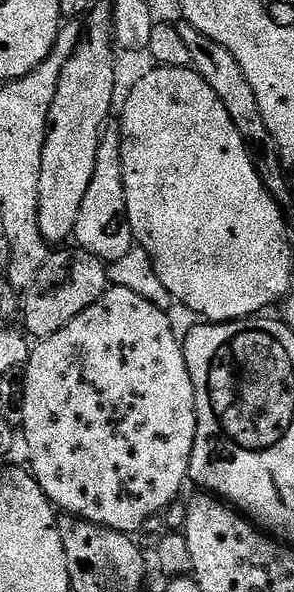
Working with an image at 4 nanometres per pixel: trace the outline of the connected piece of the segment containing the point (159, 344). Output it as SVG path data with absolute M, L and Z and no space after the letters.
M109 286L104 296L94 301L90 309L78 313L78 317L74 317L70 325L58 329L58 333L54 333L49 339L39 340L31 348L22 372L25 385L22 431L24 431L24 443L28 446L28 459L32 462L30 470L53 507L69 516L85 519L115 531L136 533L139 527L146 526L156 514L157 518L173 502L181 498L180 490L183 489L184 482L187 484L190 479L188 470L196 440L198 417L194 381L186 365L182 343L178 337L174 337L174 332L170 329L168 312L158 309L158 305L150 305L146 297L138 297L138 293L133 293L130 289Z

